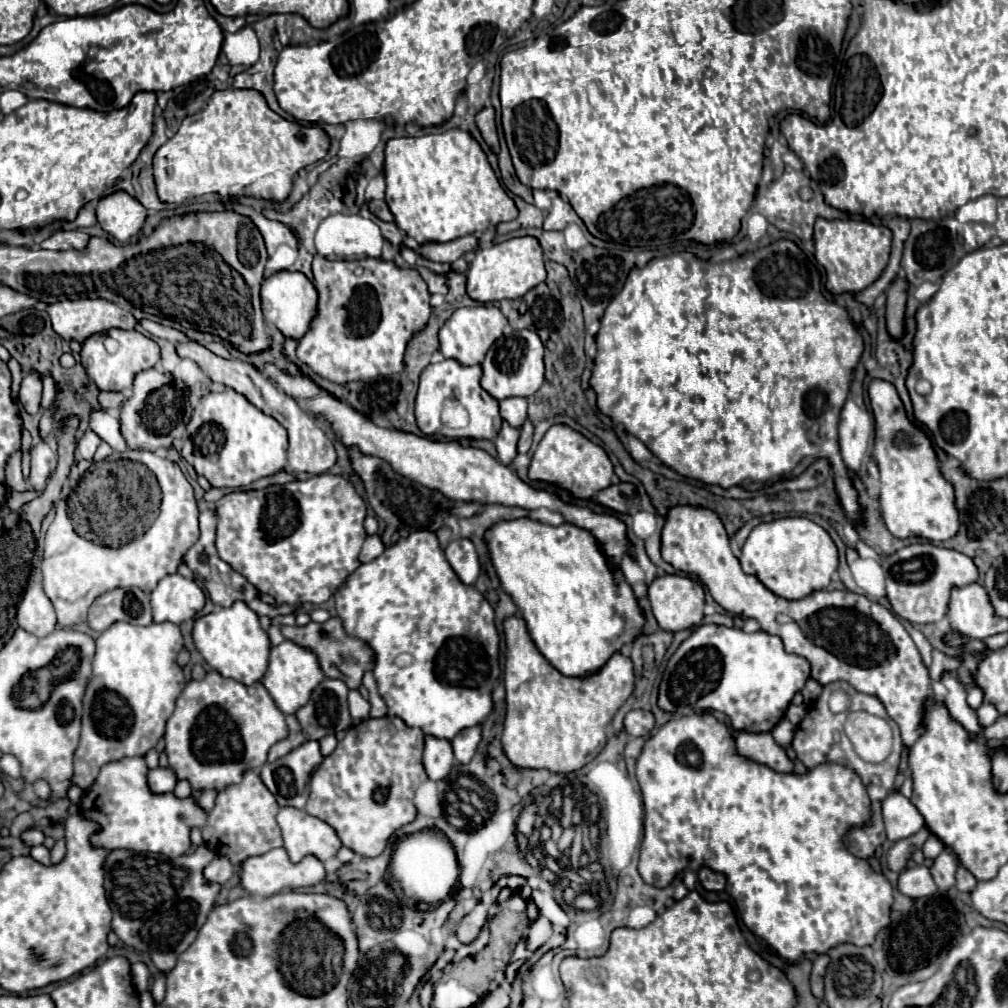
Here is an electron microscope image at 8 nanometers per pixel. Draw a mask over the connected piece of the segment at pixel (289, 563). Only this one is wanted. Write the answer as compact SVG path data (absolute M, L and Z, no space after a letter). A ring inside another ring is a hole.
M322 473L306 481L270 485L262 491L232 491L216 501L216 513L220 513L216 537L220 559L246 577L246 581L250 581L260 593L272 595L280 605L298 605L306 601L322 605L334 597L334 593L346 583L346 577L362 565L358 553L366 539L366 503L356 493L354 485L340 475Z

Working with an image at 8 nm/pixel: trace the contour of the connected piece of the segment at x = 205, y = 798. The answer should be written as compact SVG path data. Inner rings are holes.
M194 791L192 795L194 795L194 799L196 799L196 803L200 805L200 809L202 809L202 811L210 813L210 811L214 809L214 799L216 799L216 791L204 791L204 793L198 793L198 791Z

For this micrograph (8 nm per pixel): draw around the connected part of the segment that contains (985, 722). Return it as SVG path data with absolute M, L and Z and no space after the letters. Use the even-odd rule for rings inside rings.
M982 703L976 713L978 713L978 719L980 719L980 725L982 725L982 727L992 725L992 723L1000 717L998 709L994 709L994 705L990 705L990 703Z

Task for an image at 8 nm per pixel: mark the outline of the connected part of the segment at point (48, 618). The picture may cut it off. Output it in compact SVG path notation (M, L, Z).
M40 583L28 587L24 593L20 605L18 605L18 615L16 621L22 629L36 637L46 637L56 629L56 613L46 597L44 589Z

